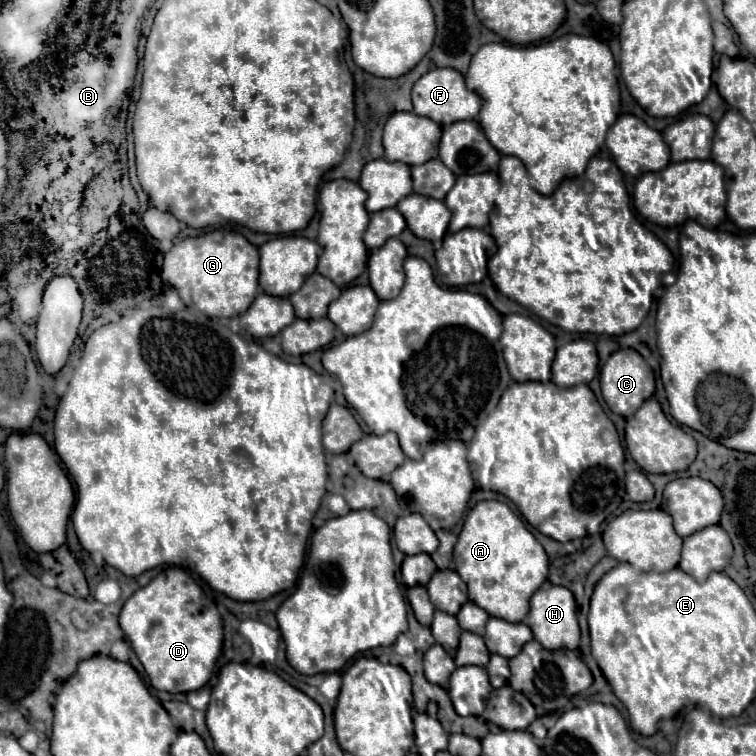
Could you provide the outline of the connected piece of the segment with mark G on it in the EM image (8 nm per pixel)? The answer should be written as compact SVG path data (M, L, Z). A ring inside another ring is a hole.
M214 229L198 237L186 237L174 243L162 265L162 281L174 287L188 309L208 317L242 315L258 293L258 249L238 231Z

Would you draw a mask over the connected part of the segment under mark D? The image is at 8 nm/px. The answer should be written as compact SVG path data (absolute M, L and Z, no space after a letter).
M170 567L162 571L158 577L154 577L146 587L138 589L122 607L120 627L128 637L132 649L136 651L140 663L144 665L150 677L150 685L158 691L188 693L204 687L210 681L216 659L222 651L222 619L218 611L212 613L212 607L208 607L208 601L202 597L202 589L184 569Z

